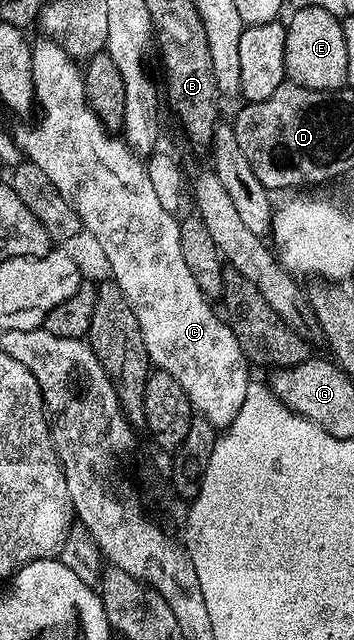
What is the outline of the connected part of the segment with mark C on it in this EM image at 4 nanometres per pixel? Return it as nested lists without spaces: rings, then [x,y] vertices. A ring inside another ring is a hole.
[[[53,40],[35,41],[32,46],[32,76],[34,77],[34,97],[36,99],[37,109],[42,109],[42,119],[39,120],[38,126],[34,126],[26,135],[21,136],[20,145],[23,155],[29,161],[35,162],[40,169],[48,175],[48,180],[52,180],[52,184],[56,184],[56,188],[60,192],[60,196],[64,196],[64,200],[70,202],[70,207],[78,214],[78,219],[82,222],[83,227],[92,237],[98,241],[98,246],[102,249],[104,257],[110,261],[109,277],[120,288],[120,292],[124,292],[124,296],[128,300],[128,304],[132,308],[132,312],[136,312],[136,320],[140,320],[140,332],[144,336],[144,348],[148,348],[148,356],[151,363],[157,369],[168,372],[168,376],[173,376],[176,384],[180,384],[180,388],[184,388],[184,392],[188,396],[193,413],[195,415],[208,419],[215,428],[225,428],[232,424],[232,420],[236,420],[236,412],[240,412],[240,404],[244,404],[244,396],[248,396],[248,388],[252,384],[250,378],[251,363],[247,362],[244,352],[240,348],[240,340],[236,340],[236,336],[232,332],[229,321],[221,313],[217,314],[213,310],[211,299],[200,292],[200,288],[196,284],[196,280],[192,280],[192,272],[188,272],[188,264],[184,264],[184,255],[180,252],[180,232],[178,231],[179,219],[173,218],[169,214],[171,212],[168,206],[159,201],[156,196],[155,189],[149,179],[146,167],[139,155],[135,154],[121,137],[115,136],[107,131],[101,120],[94,114],[93,109],[86,101],[85,80],[83,71],[80,69],[79,63],[71,58],[65,48]]]

